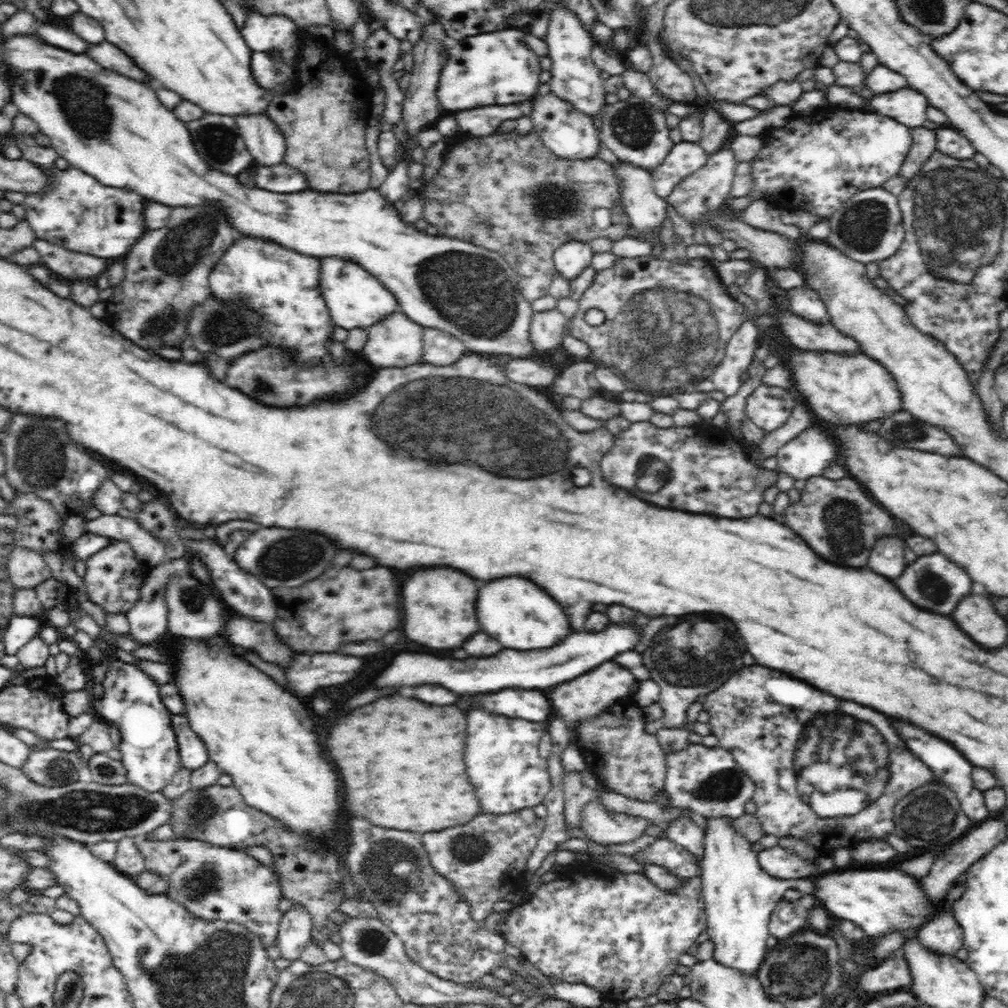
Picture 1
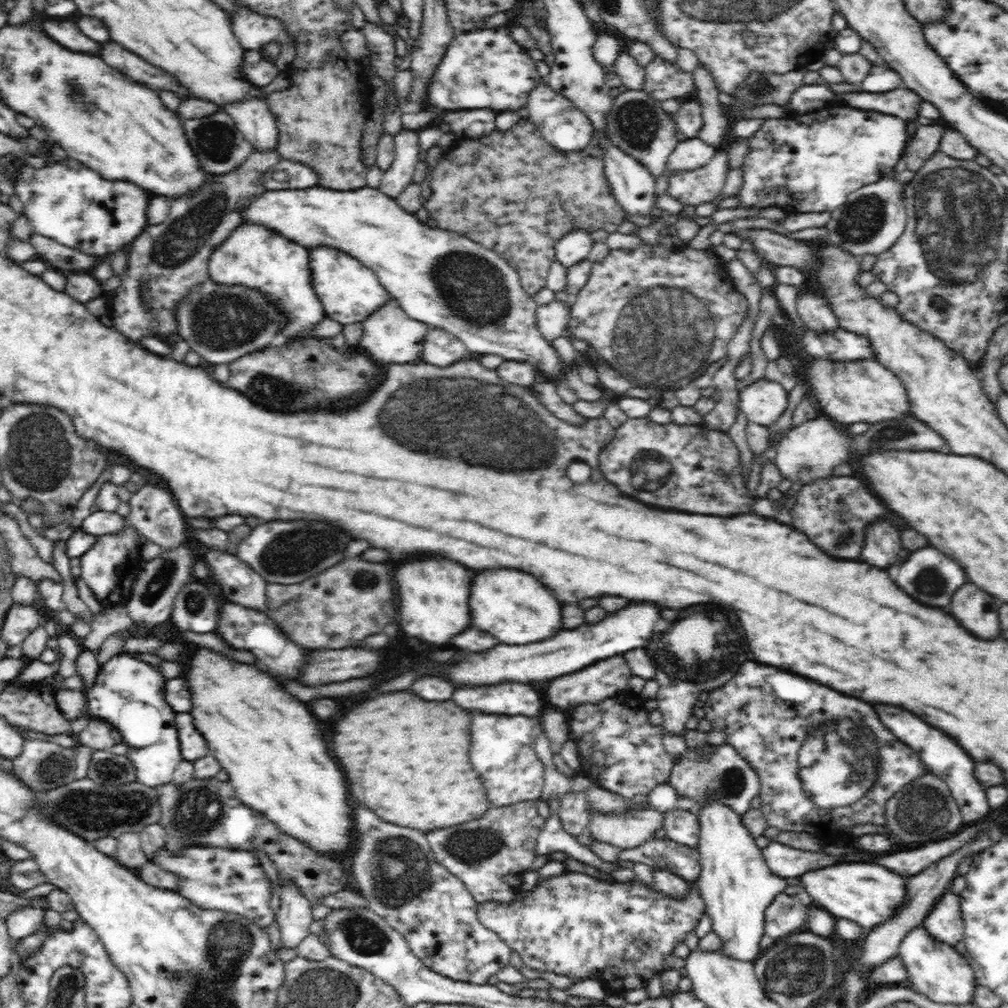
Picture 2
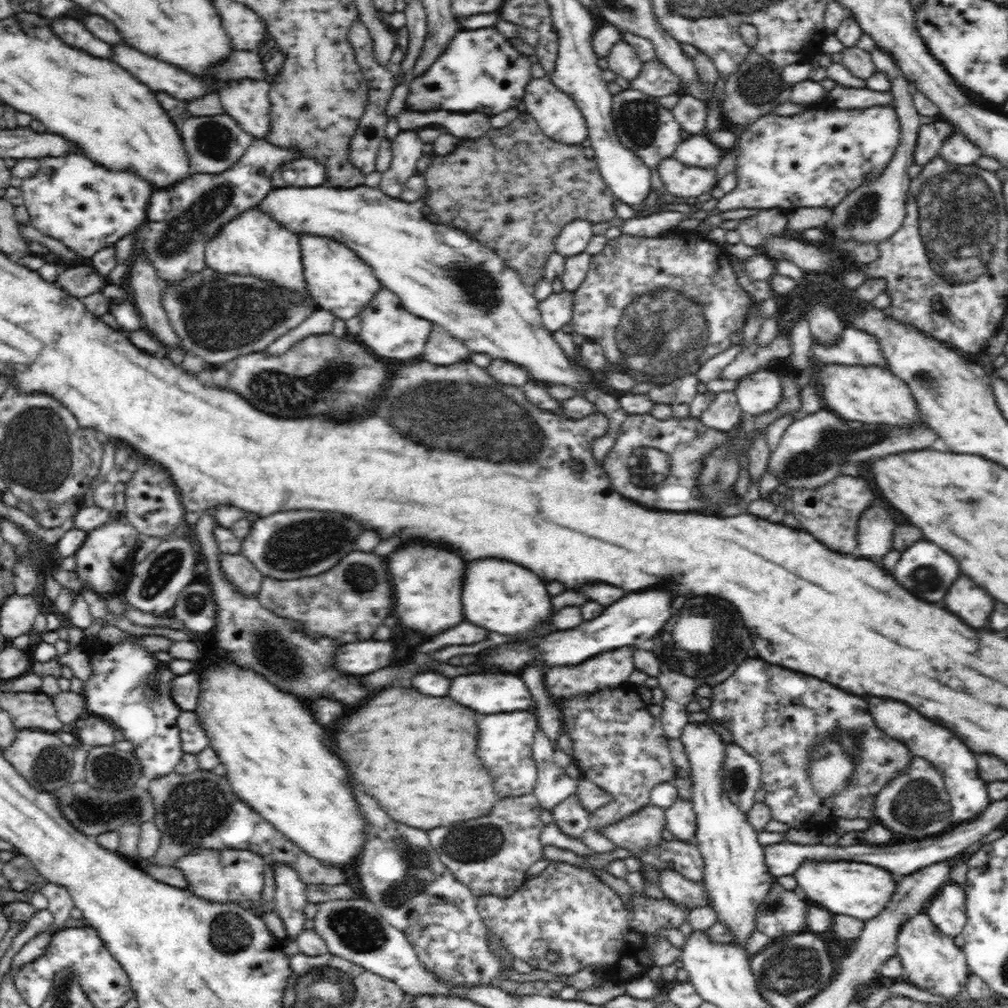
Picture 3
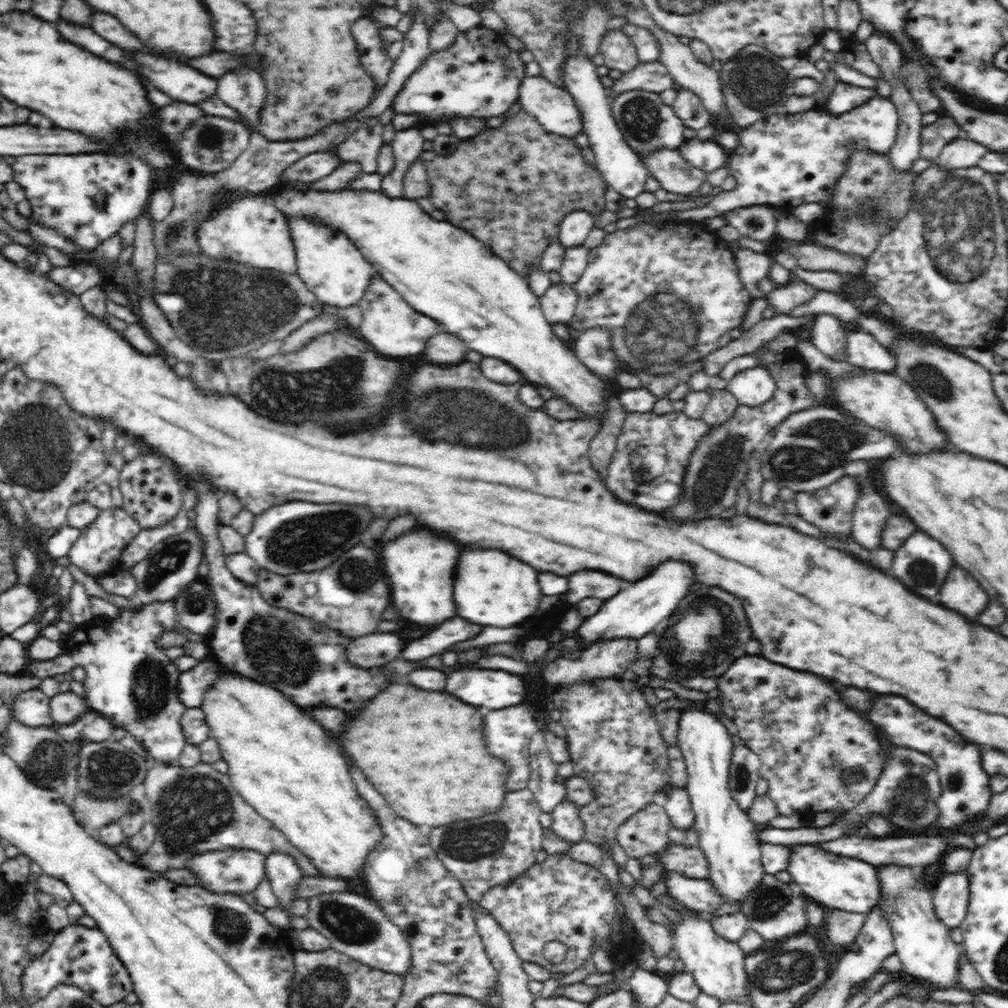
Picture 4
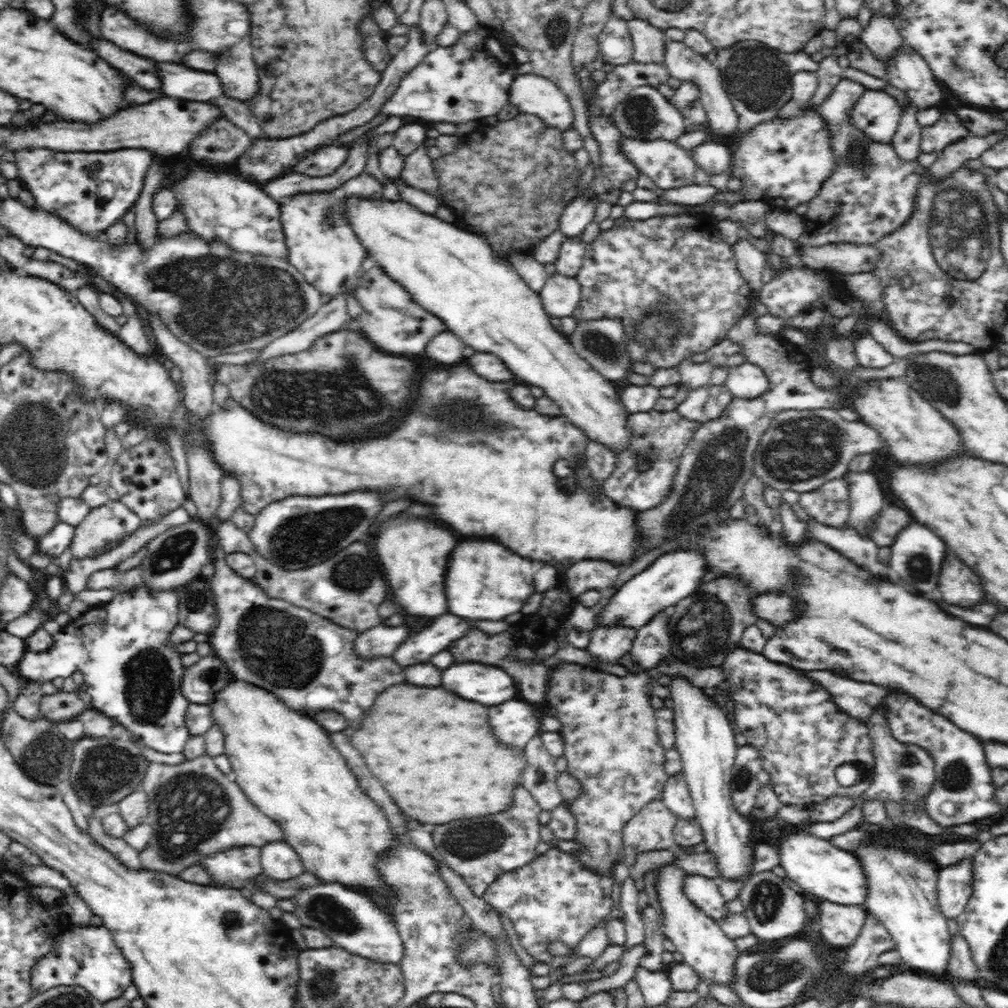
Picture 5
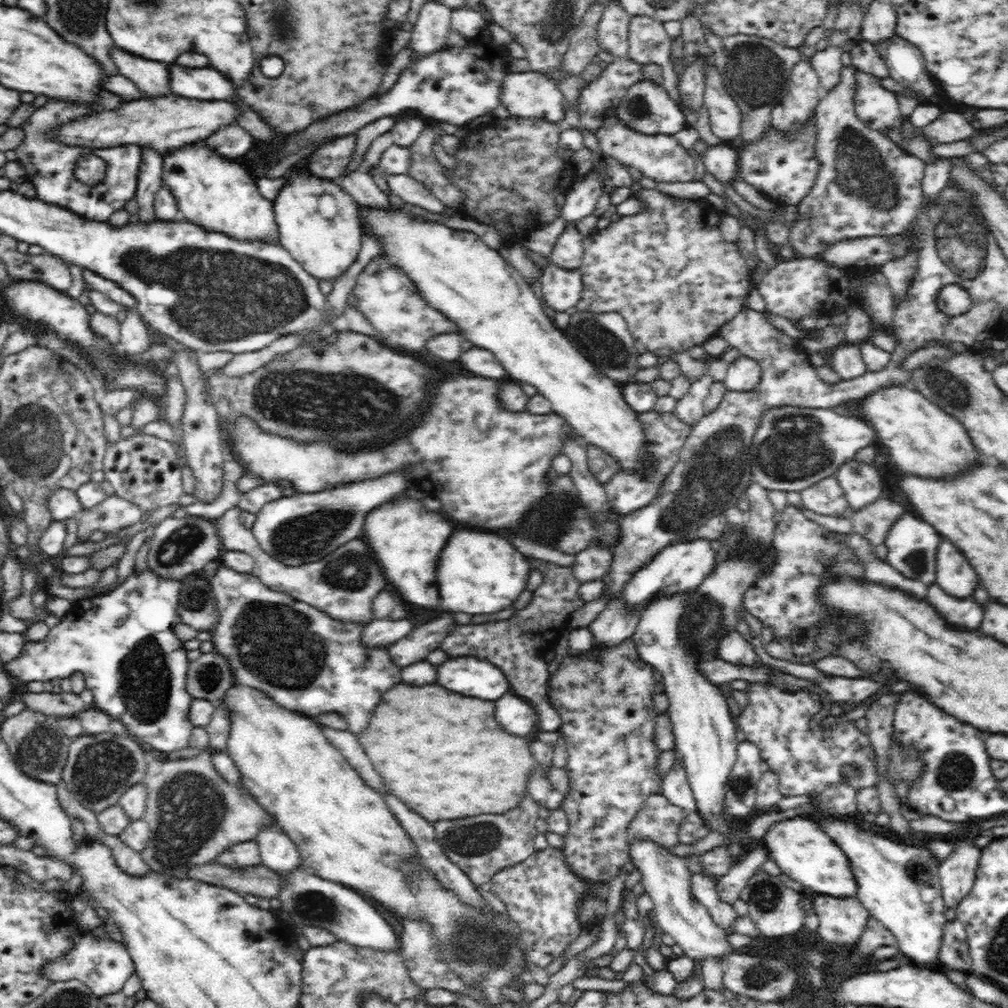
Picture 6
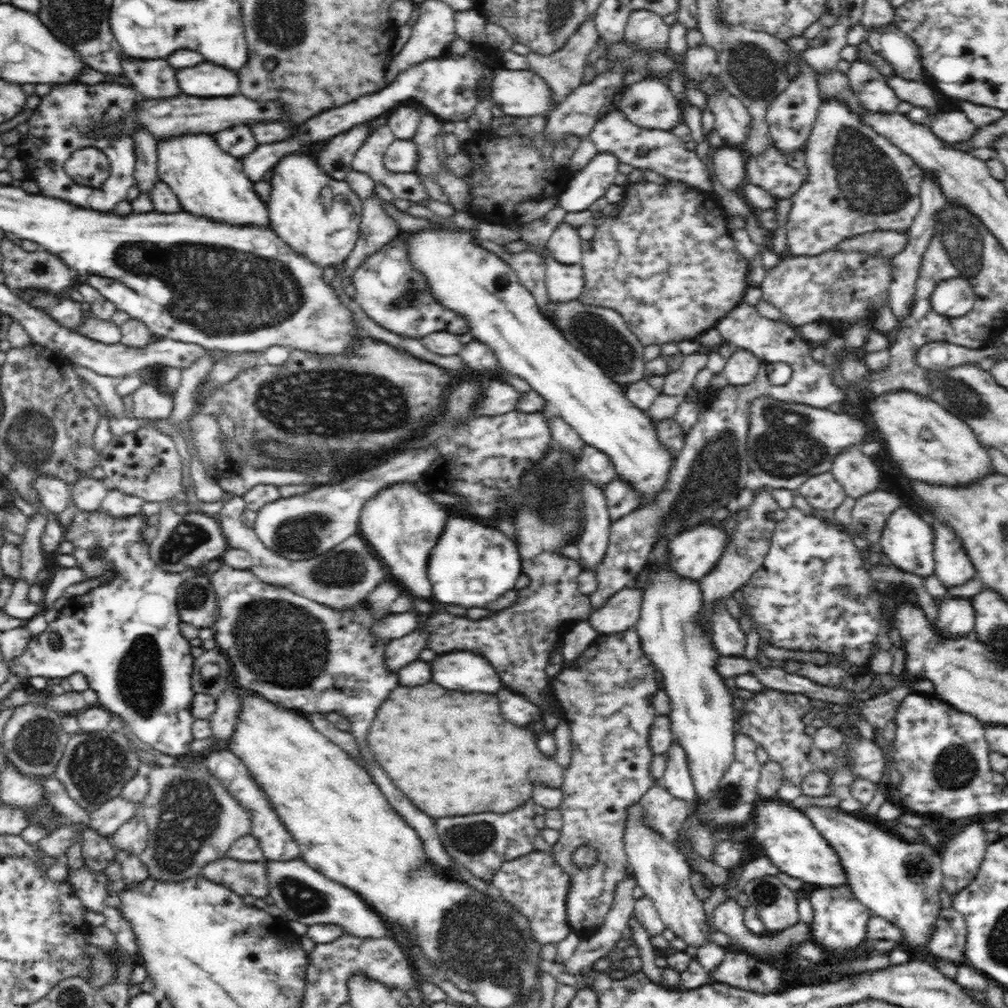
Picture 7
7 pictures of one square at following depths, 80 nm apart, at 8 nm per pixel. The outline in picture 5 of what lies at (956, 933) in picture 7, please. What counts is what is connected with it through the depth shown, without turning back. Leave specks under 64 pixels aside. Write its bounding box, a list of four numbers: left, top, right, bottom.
[950,931,981,985]

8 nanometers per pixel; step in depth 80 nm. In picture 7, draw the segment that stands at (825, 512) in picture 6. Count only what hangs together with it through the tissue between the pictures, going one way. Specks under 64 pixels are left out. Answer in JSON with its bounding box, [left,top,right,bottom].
[796,472,847,514]

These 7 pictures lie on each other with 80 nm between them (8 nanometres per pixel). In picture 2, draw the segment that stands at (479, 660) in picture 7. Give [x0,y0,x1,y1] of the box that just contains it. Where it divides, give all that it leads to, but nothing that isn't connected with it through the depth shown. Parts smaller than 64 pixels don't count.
[452,681,545,717]

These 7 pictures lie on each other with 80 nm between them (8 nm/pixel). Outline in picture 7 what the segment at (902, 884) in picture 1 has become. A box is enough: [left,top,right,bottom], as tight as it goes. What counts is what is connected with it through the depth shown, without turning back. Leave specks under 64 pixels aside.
[756,797,848,886]

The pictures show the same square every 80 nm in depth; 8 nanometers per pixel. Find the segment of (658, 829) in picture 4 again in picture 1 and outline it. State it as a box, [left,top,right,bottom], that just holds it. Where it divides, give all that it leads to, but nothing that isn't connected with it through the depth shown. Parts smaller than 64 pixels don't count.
[582,800,655,846]

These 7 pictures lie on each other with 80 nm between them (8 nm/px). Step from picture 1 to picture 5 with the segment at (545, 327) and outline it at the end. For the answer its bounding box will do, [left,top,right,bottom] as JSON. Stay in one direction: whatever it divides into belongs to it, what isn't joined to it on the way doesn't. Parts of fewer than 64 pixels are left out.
[539,271,581,318]

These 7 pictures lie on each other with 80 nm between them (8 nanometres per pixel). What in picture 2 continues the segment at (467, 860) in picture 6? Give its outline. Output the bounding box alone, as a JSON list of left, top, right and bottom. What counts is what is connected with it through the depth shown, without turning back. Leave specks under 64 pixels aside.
[427,801,545,905]

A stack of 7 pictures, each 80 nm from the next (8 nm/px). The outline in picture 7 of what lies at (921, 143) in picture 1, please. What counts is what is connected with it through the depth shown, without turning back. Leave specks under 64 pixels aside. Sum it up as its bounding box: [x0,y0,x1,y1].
[927,111,978,143]

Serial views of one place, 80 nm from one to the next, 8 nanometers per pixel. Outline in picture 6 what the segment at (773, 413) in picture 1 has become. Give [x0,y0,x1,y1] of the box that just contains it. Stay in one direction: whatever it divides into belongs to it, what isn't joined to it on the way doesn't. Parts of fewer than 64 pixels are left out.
[724,356,761,393]

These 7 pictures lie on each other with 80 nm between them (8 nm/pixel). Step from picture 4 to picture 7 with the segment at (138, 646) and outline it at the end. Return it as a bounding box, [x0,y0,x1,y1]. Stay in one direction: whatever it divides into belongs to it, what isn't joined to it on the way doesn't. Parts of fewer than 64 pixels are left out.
[7,509,202,759]

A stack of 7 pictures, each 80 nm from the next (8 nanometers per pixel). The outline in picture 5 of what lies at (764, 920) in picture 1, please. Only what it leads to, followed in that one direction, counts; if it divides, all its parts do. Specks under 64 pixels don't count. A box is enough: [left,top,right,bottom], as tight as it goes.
[670,678,757,880]

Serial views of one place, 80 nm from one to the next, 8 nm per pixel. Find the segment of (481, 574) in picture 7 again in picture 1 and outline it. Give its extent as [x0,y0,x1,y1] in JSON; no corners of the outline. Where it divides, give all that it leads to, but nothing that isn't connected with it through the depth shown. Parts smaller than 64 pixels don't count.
[476,578,572,648]

